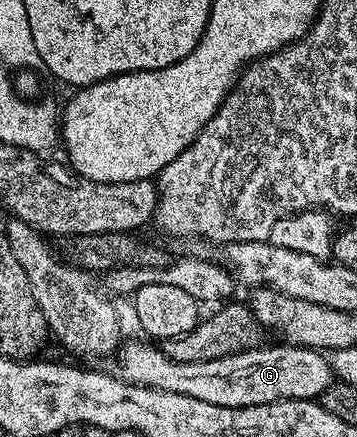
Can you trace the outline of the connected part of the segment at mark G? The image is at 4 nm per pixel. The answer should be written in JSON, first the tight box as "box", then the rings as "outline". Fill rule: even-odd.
{"box":[116,339,335,406],"outline":[[[127,339],[116,353],[118,360],[117,375],[128,384],[139,384],[145,388],[156,390],[172,390],[176,394],[188,394],[192,398],[200,398],[200,402],[212,402],[212,406],[260,406],[281,400],[313,400],[321,397],[328,386],[335,383],[334,369],[329,359],[317,348],[301,348],[299,344],[274,342],[269,346],[253,348],[240,354],[232,354],[224,358],[216,358],[212,362],[172,362],[163,354],[161,347],[155,343],[142,340]]]}

